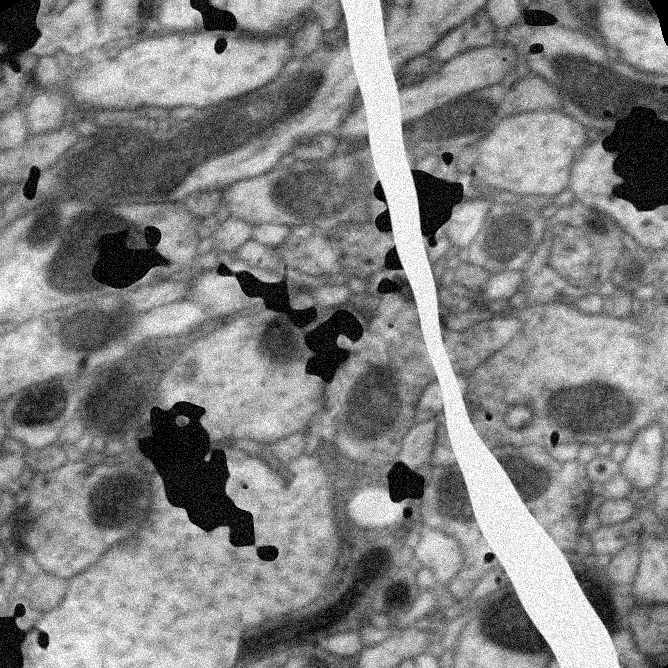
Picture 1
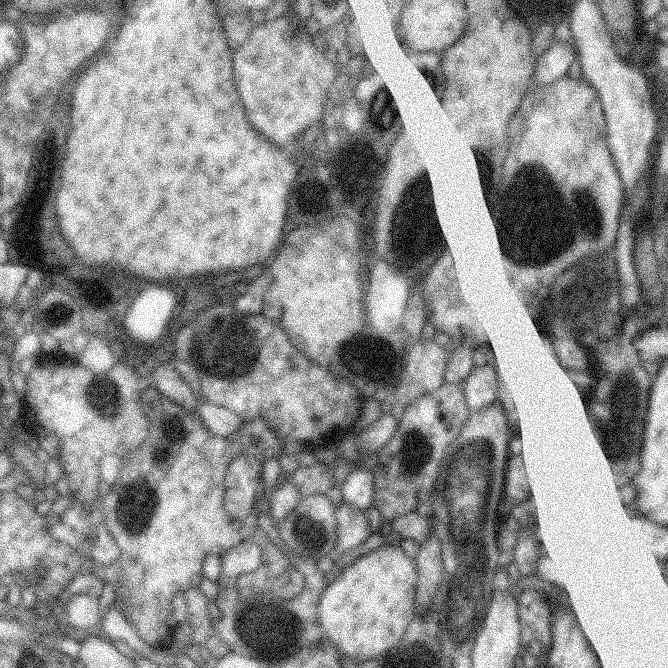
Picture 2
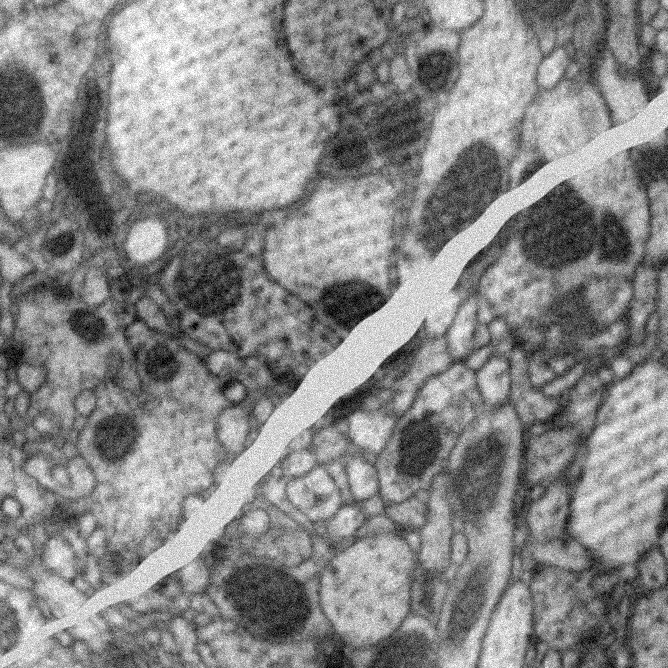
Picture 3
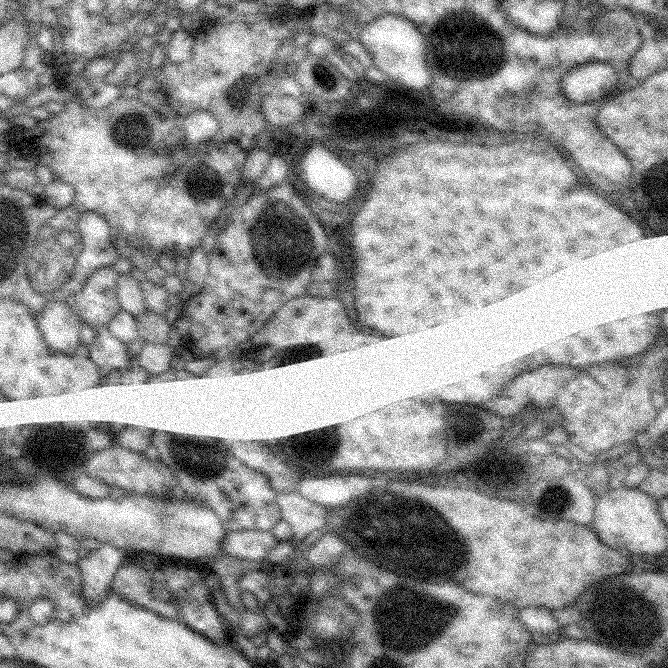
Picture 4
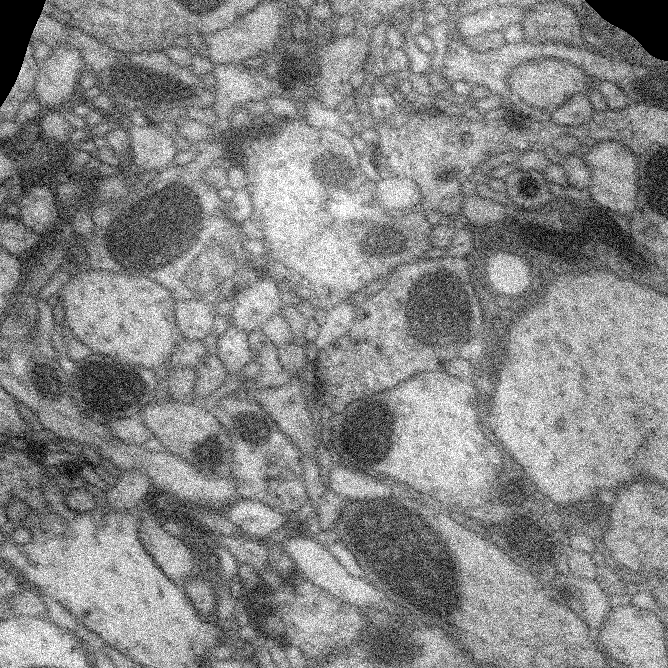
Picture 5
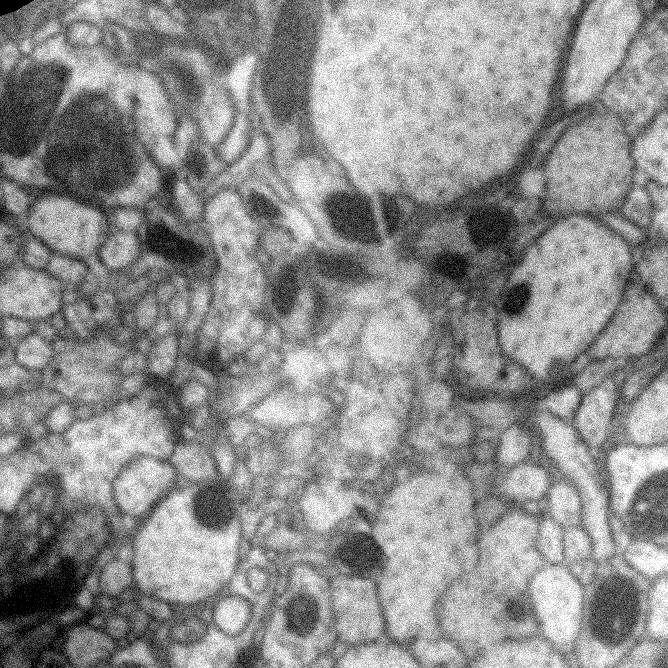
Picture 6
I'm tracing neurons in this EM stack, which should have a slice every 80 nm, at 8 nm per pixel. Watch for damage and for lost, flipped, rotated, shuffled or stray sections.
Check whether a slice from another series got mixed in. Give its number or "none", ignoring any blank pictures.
6

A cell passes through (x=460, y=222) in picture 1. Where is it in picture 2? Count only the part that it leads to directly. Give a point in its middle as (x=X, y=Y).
(x=352, y=528)

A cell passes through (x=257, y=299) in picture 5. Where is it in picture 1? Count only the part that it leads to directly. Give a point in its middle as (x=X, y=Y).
(x=510, y=234)

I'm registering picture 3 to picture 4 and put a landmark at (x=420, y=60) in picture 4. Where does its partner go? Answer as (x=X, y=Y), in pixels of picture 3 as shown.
(x=29, y=147)

